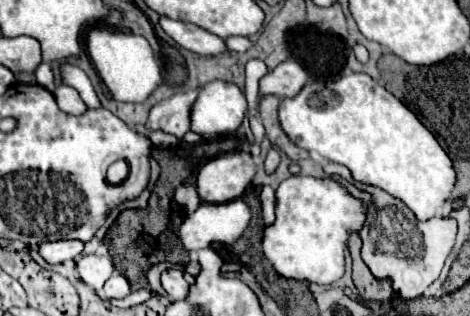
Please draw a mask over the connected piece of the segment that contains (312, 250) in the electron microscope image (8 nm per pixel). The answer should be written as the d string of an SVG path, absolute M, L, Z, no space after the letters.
M290 176L276 190L276 220L262 230L262 250L284 278L334 284L344 276L348 234L360 232L372 202L354 198L334 178Z

